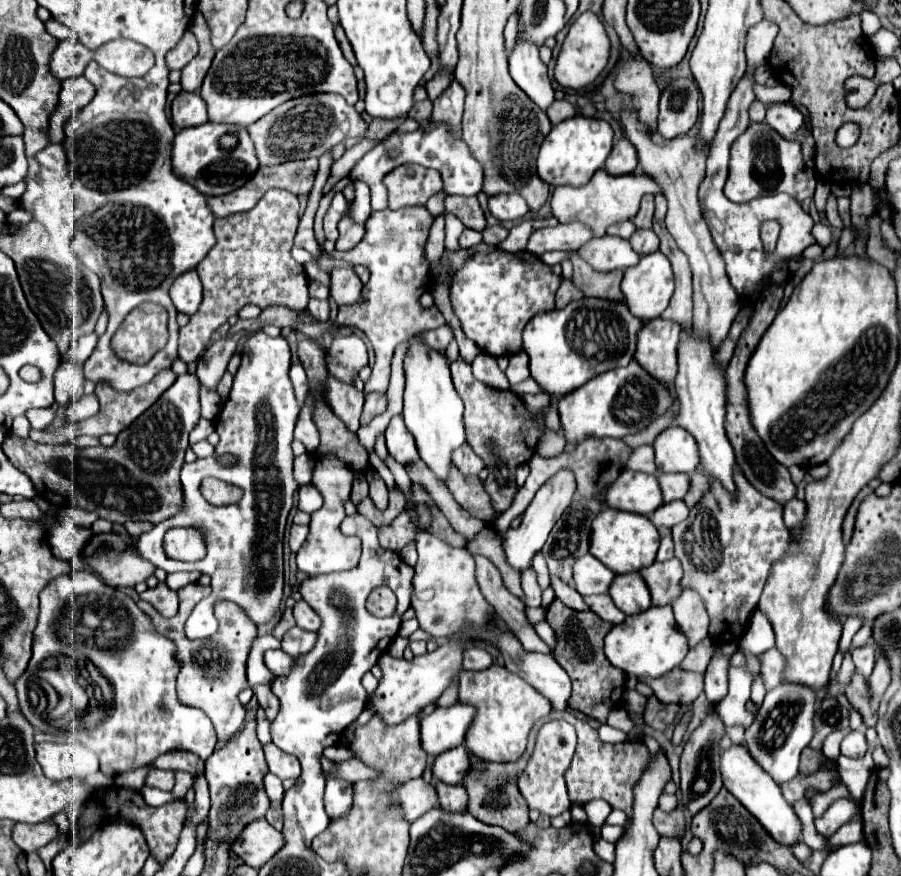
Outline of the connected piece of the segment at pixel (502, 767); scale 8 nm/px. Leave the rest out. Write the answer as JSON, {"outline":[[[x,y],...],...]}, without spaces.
{"outline":[[[534,726],[530,732],[530,740],[528,740],[528,750],[524,752],[524,756],[516,762],[510,764],[492,764],[492,762],[478,762],[462,780],[462,786],[468,792],[468,814],[472,814],[476,820],[484,822],[484,824],[492,824],[492,826],[502,826],[506,830],[522,830],[530,818],[528,818],[528,802],[524,800],[524,796],[518,790],[518,776],[524,772],[526,762],[532,756],[534,750],[534,740],[536,740],[538,728]]]}

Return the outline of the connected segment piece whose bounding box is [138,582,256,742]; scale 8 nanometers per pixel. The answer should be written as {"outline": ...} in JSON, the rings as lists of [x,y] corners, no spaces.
{"outline":[[[199,582],[186,584],[184,588],[178,590],[180,608],[178,608],[178,614],[172,616],[172,618],[164,618],[162,614],[158,614],[154,610],[154,606],[150,606],[144,600],[140,600],[138,606],[152,618],[156,630],[160,634],[168,636],[178,648],[178,660],[182,664],[180,674],[178,674],[178,684],[176,684],[178,700],[186,706],[204,710],[206,716],[212,720],[212,724],[216,728],[218,740],[226,742],[244,724],[244,706],[238,700],[238,692],[248,688],[246,660],[248,660],[252,640],[256,638],[256,626],[246,618],[246,614],[240,606],[230,604],[228,606],[228,626],[226,626],[226,630],[224,630],[224,626],[220,626],[216,636],[210,636],[208,640],[196,640],[196,642],[188,640],[186,634],[184,634],[184,622],[190,616],[192,608],[198,604],[198,600],[206,598],[208,594],[210,594],[210,586],[202,586]]]}

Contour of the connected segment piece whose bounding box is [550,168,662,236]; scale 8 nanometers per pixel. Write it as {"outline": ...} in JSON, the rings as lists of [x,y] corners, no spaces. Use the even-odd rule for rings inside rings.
{"outline":[[[600,168],[592,180],[584,186],[558,186],[550,198],[552,204],[552,214],[560,220],[560,222],[584,222],[592,228],[592,232],[596,232],[596,236],[604,236],[606,228],[614,222],[620,220],[630,220],[632,216],[636,216],[638,206],[640,206],[640,198],[644,194],[662,194],[662,188],[654,182],[654,178],[650,178],[644,172],[632,172],[632,174],[622,174],[622,176],[614,176],[610,172],[606,172],[604,168]]]}

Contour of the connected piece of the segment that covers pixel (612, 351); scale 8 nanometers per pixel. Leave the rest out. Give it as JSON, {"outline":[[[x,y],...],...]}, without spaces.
{"outline":[[[582,298],[562,310],[536,314],[524,328],[524,352],[530,356],[532,378],[550,396],[564,396],[590,378],[626,366],[634,358],[636,336],[644,322],[636,318],[626,302],[604,298]]]}

